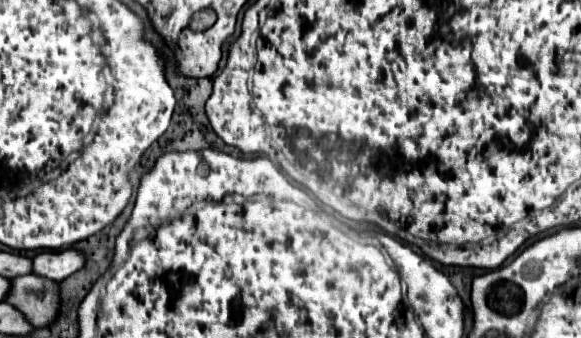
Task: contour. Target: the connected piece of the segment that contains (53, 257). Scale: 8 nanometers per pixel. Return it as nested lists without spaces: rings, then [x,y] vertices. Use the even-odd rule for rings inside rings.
[[[67,248],[63,252],[43,252],[33,260],[33,272],[39,276],[47,276],[55,282],[65,280],[85,266],[85,254],[75,248]]]

